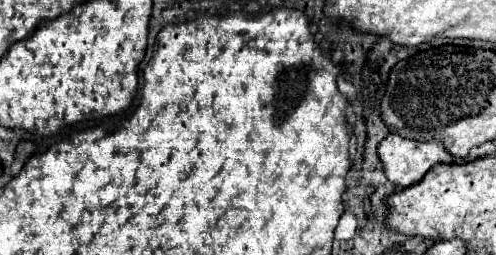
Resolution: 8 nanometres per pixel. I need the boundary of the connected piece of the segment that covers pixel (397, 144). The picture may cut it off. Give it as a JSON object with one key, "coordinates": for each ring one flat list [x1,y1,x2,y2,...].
{"coordinates":[[389,133,377,147,387,179,397,187,409,187,437,163,453,163,453,157,437,141,411,141]]}

